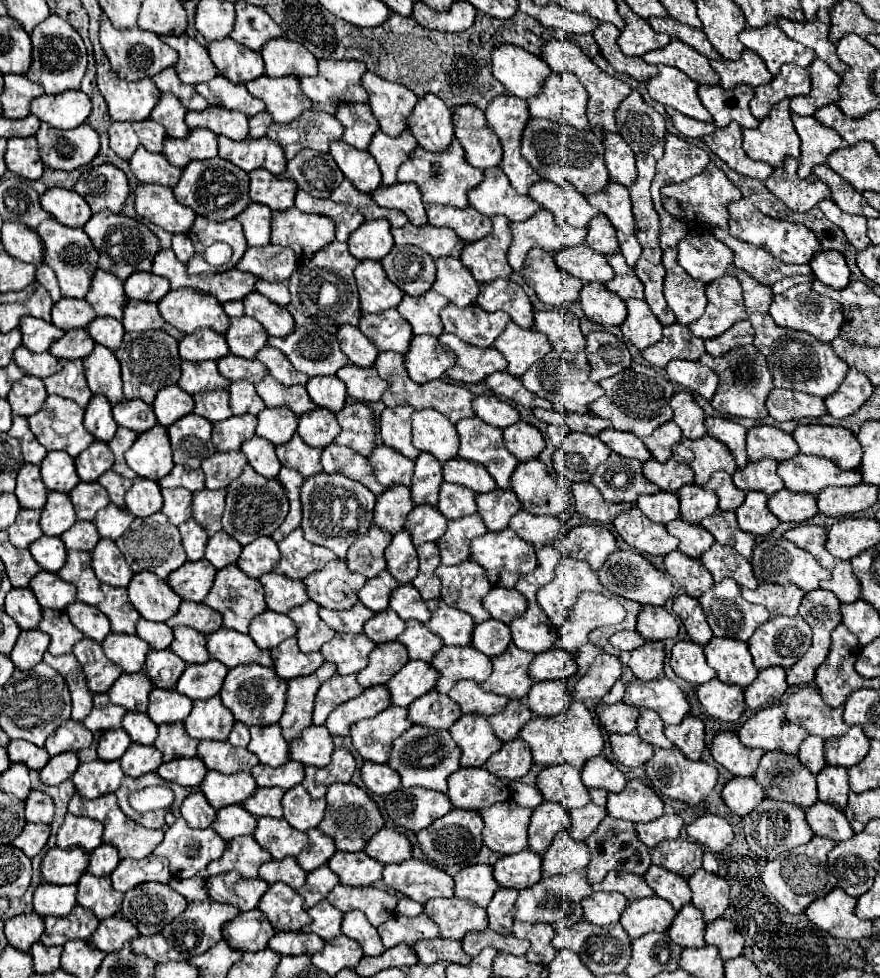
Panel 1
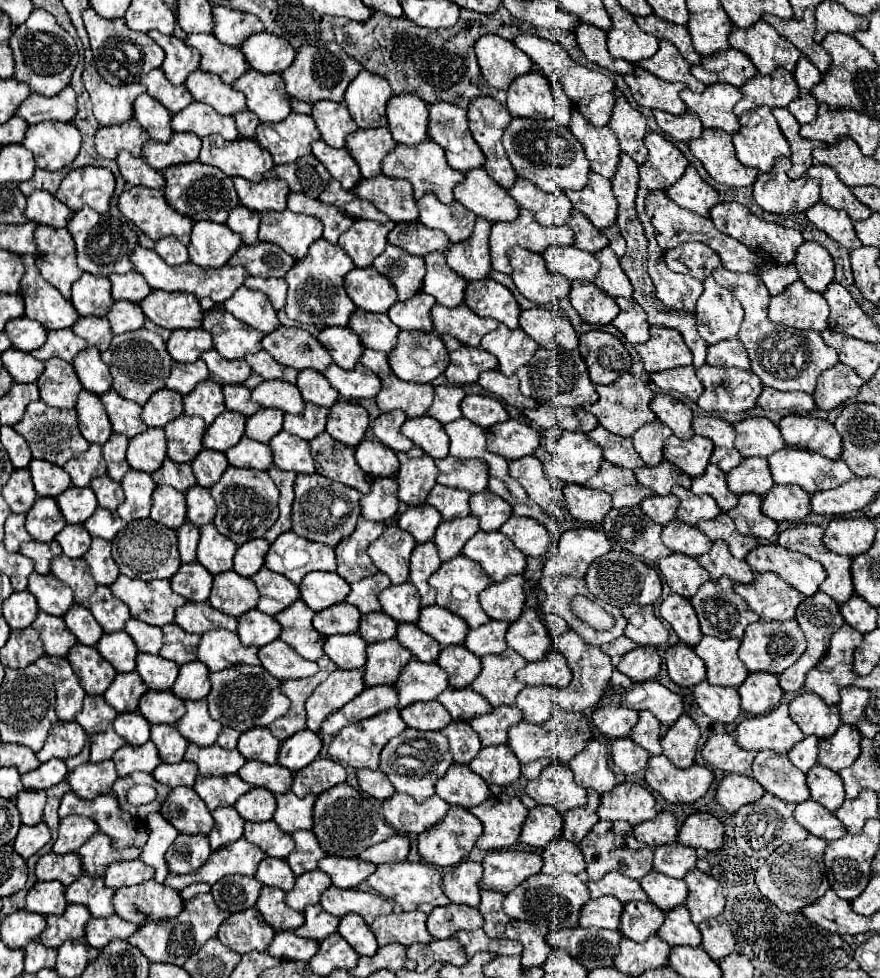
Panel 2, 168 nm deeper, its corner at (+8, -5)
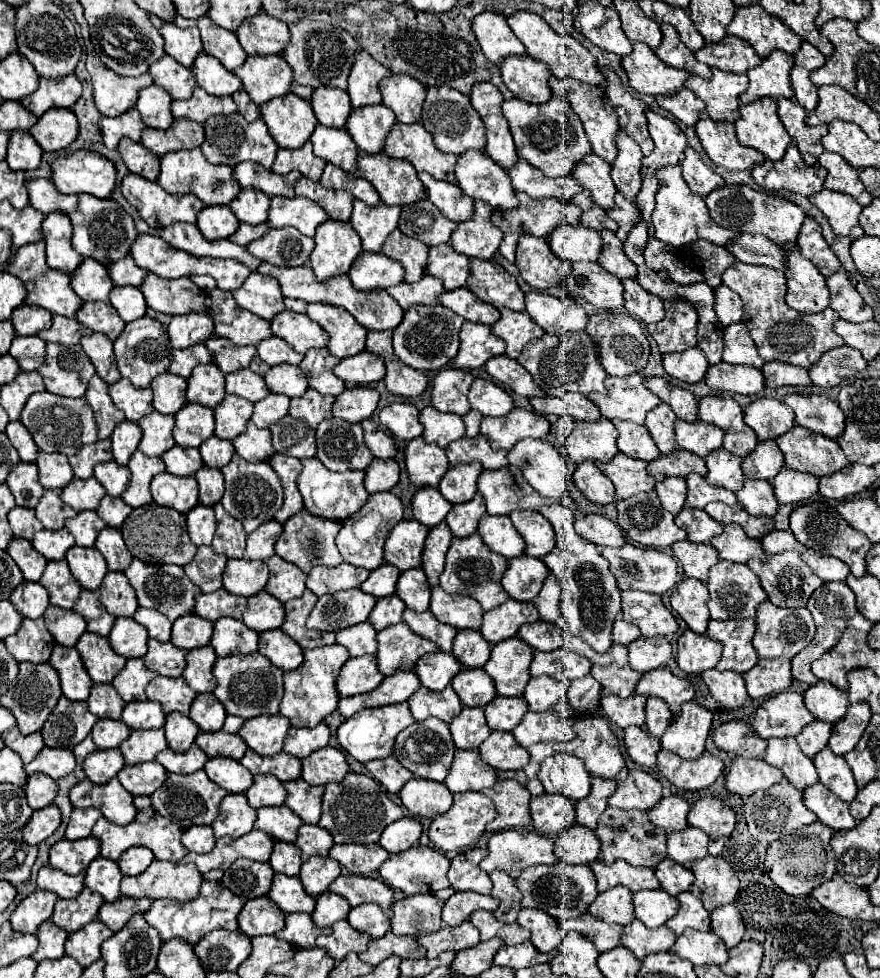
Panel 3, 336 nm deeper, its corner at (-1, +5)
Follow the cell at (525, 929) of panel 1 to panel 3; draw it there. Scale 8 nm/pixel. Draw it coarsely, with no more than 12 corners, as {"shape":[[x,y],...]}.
{"shape":[[523,908],[517,922],[541,952],[563,938],[559,920],[539,908]]}

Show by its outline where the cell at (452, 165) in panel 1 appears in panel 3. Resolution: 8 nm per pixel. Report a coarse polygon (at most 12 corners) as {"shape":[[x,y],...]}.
{"shape":[[395,122],[383,152],[455,184],[455,154],[435,148],[421,122]]}

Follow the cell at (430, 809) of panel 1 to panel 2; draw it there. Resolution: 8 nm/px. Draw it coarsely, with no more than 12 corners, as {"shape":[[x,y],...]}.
{"shape":[[398,792],[382,802],[398,834],[420,834],[442,822],[440,796],[418,804]]}

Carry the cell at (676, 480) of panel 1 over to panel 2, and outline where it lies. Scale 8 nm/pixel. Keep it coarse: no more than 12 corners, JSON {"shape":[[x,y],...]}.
{"shape":[[676,464],[634,470],[638,484],[668,496],[672,486],[690,488],[692,478]]}

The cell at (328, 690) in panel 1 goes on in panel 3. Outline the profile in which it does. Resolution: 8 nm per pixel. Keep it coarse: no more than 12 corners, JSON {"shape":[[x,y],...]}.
{"shape":[[375,656],[349,658],[337,678],[339,696],[369,692],[385,676]]}

